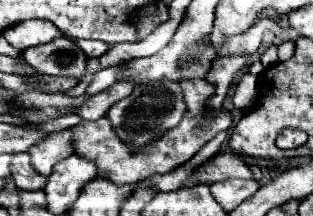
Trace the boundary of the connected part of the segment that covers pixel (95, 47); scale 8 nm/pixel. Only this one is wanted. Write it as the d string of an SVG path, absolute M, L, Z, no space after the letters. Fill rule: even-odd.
M80 39L78 45L80 45L80 49L82 49L88 57L100 57L100 55L104 55L104 53L110 49L108 43L92 41L92 39Z

